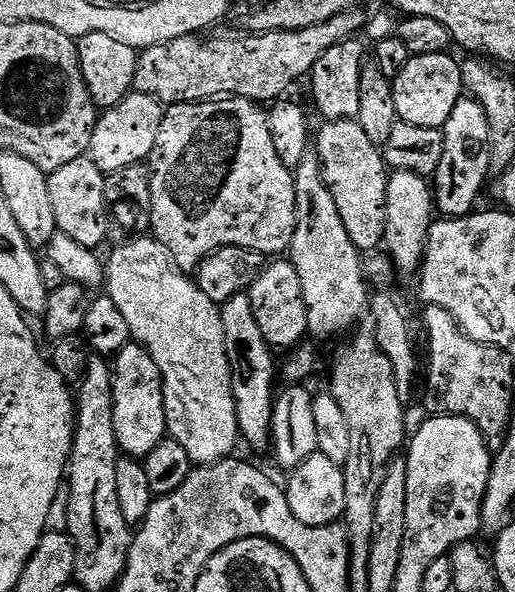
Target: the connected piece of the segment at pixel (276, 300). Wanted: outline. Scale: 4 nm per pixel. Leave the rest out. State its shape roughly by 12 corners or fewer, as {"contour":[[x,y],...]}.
{"contour":[[272,260],[248,289],[273,351],[309,337],[298,268]]}

